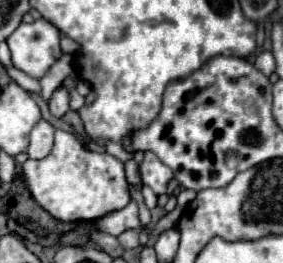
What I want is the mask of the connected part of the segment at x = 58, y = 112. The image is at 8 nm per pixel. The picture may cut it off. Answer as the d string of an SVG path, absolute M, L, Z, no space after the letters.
M59 87L53 93L53 97L49 101L49 109L51 109L51 115L57 117L57 119L61 119L69 111L69 95L67 95L67 91L63 87Z

